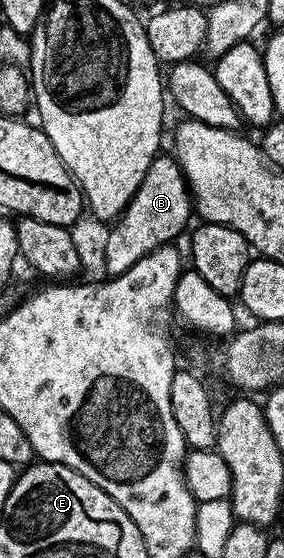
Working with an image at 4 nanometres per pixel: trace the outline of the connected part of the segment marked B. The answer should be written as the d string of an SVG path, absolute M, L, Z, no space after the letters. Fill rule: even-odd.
M159 154L148 166L136 194L110 228L104 262L111 277L129 270L140 258L157 248L169 245L186 228L192 216L192 193L177 160L170 154Z

